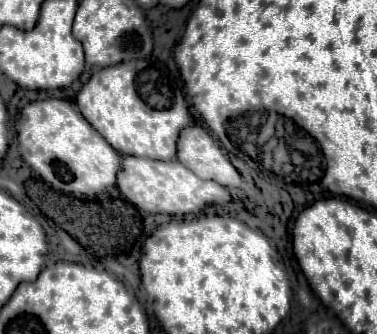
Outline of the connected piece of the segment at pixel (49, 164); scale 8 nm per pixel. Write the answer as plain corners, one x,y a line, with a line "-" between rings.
49,98
27,104
21,110
17,140
23,160
57,192
87,198
105,194
117,184
121,154
105,142
69,100

